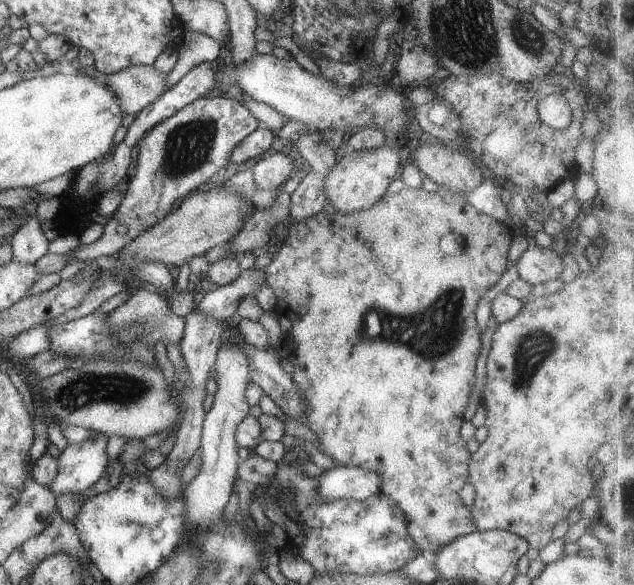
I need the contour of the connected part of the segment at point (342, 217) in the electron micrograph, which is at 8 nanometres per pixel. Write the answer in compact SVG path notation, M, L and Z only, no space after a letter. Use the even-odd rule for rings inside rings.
M440 187L440 188L439 188L439 190L438 190L438 191L435 191L435 192L427 192L427 191L426 191L426 190L423 190L423 189L422 189L422 188L418 188L418 189L416 189L416 188L407 188L407 189L406 189L406 190L402 190L402 191L401 191L401 192L398 192L398 193L395 193L395 194L393 194L393 193L390 193L390 192L389 192L389 191L388 191L388 193L386 193L386 194L384 194L384 195L383 195L383 196L382 196L382 199L379 199L379 202L378 202L378 203L375 203L375 204L374 204L374 205L373 205L373 206L372 206L372 207L371 207L371 208L370 208L370 209L367 209L367 210L360 210L360 211L353 211L353 212L352 212L352 213L349 213L349 214L341 214L341 213L340 213L340 212L338 212L338 213L334 213L334 212L332 212L332 211L330 211L330 210L328 210L328 209L326 209L326 210L322 210L322 211L319 211L319 212L318 212L318 213L317 213L317 214L316 214L316 215L312 215L312 217L307 217L307 218L306 218L306 219L303 219L303 220L302 220L302 221L297 221L297 222L292 222L292 223L291 223L291 225L290 225L290 226L289 226L289 233L288 233L288 235L287 235L287 236L286 236L286 237L285 237L285 240L284 240L284 241L283 241L283 245L282 245L282 247L281 247L281 250L280 250L280 251L279 251L279 252L278 252L278 253L276 253L276 255L274 255L274 257L273 257L273 260L272 260L272 261L271 261L271 262L270 262L270 263L269 263L269 265L268 265L268 266L266 266L266 267L265 267L265 269L264 269L264 270L265 270L265 281L266 281L266 283L267 283L267 284L268 284L268 285L269 285L269 286L270 286L270 287L271 287L271 288L272 288L272 289L273 289L273 290L274 290L274 293L275 293L275 296L276 296L276 297L277 297L277 302L276 302L276 303L275 303L275 311L276 311L276 313L277 313L277 314L278 314L278 315L279 315L279 314L283 314L283 315L285 315L285 316L286 316L286 317L288 317L288 319L290 319L290 321L292 321L292 331L290 331L290 333L289 333L289 336L288 336L288 337L289 337L289 339L288 339L288 341L283 341L283 343L282 343L282 344L283 344L283 345L286 345L286 346L287 346L287 347L288 347L288 351L290 351L290 356L289 356L289 358L288 358L288 359L289 359L289 361L291 361L291 362L292 362L292 364L293 364L293 367L294 367L294 372L293 372L293 374L291 374L291 378L292 378L292 379L293 379L293 380L294 380L294 381L295 381L295 382L296 382L296 385L298 385L298 387L299 387L299 389L300 389L300 390L302 390L302 393L303 393L303 396L304 396L304 399L305 399L305 402L306 402L306 403L307 403L307 408L306 408L306 409L305 409L305 412L306 412L306 415L307 415L307 417L306 417L306 418L305 418L305 421L306 421L306 424L308 424L308 427L310 427L310 429L312 429L312 431L314 431L314 433L316 433L316 435L317 435L317 437L318 437L318 441L319 441L319 442L320 442L320 445L321 445L321 446L322 446L322 447L321 447L321 448L322 448L322 449L321 449L321 450L322 450L322 452L324 452L324 453L325 453L325 454L326 454L326 455L329 455L329 456L330 456L330 457L331 457L331 458L332 458L332 459L333 459L333 460L334 460L334 461L335 461L335 462L336 462L336 463L337 463L337 466L352 466L352 467L354 467L354 466L358 466L358 467L363 467L363 468L364 468L364 469L367 469L367 470L370 470L370 471L375 471L375 472L376 472L376 473L377 473L377 474L378 474L378 475L379 475L379 476L380 476L380 477L381 477L381 484L380 484L380 491L382 491L382 493L384 493L384 494L386 494L386 495L387 495L387 496L388 496L388 497L389 497L389 498L390 498L390 499L393 499L393 500L394 500L394 501L395 501L395 502L396 502L396 503L397 503L397 504L398 504L398 505L399 505L399 506L400 506L400 507L401 507L401 510L402 510L402 511L403 511L403 514L404 514L404 515L405 515L405 518L406 518L406 519L407 519L407 521L408 521L408 528L407 528L407 532L408 532L408 535L410 535L410 537L411 537L411 538L412 538L412 539L413 539L413 542L414 542L414 543L415 543L415 545L416 545L416 547L418 547L418 548L419 548L419 551L420 551L420 552L421 552L421 553L422 553L422 555L424 555L424 556L425 556L425 557L427 557L427 558L428 558L428 559L430 559L430 561L432 561L432 556L434 556L434 555L435 555L435 553L436 553L436 552L437 552L437 551L438 551L438 550L439 550L439 549L440 549L440 548L441 548L441 547L444 547L444 546L445 546L445 545L448 545L448 544L449 544L449 543L450 543L450 542L451 542L451 541L452 541L452 540L455 540L455 539L456 539L456 538L457 538L457 537L460 537L460 536L463 536L463 535L466 535L466 534L469 534L469 533L472 533L472 532L476 532L476 531L478 531L478 529L477 529L477 527L476 527L476 526L475 526L475 523L474 523L474 522L473 522L473 519L472 519L472 514L471 514L471 507L470 507L470 506L466 506L466 505L464 505L464 503L463 503L463 502L462 502L462 498L461 498L461 496L460 496L460 490L461 490L461 489L462 489L462 487L464 487L464 485L466 485L466 483L467 483L467 482L468 482L468 481L469 481L469 463L470 463L470 458L471 458L471 453L470 453L470 452L469 452L469 451L468 451L468 449L467 449L467 447L466 447L466 443L467 443L467 441L465 441L465 440L464 440L464 439L463 439L463 438L462 438L462 437L461 437L461 436L460 436L460 433L459 433L459 431L460 431L460 427L462 427L462 424L463 424L463 423L464 423L464 422L465 422L465 421L466 421L466 419L465 419L465 417L464 417L464 412L465 412L465 409L466 409L466 408L467 408L467 407L468 407L468 405L469 405L469 399L470 399L470 396L471 396L471 393L472 393L472 391L473 391L473 389L472 389L472 386L473 386L473 384L474 384L474 382L475 382L475 377L474 377L474 370L475 370L475 367L476 367L476 359L478 359L478 354L479 354L479 353L480 353L480 346L481 346L481 334L482 334L482 333L483 333L483 331L482 331L482 330L481 330L481 327L480 327L480 326L479 326L479 325L478 325L478 322L477 322L477 321L476 321L476 318L475 318L475 317L474 317L474 311L476 311L476 308L477 308L477 303L478 303L478 300L479 300L479 299L480 299L480 298L481 298L481 297L482 297L482 296L483 296L483 295L484 295L484 294L485 294L485 291L488 291L488 290L489 290L489 289L490 289L490 288L491 288L491 287L492 287L492 286L493 286L493 285L496 285L496 283L498 283L498 279L500 279L500 277L502 277L502 274L503 274L503 273L504 273L504 272L505 272L505 271L506 271L506 270L507 270L507 268L508 268L508 250L509 250L509 249L510 249L510 244L511 244L511 241L512 241L512 239L513 239L513 237L514 237L514 234L513 234L513 233L512 233L512 231L511 231L511 230L510 230L510 229L508 229L508 228L506 228L506 227L505 227L505 226L504 226L504 223L503 223L503 222L499 222L499 221L498 221L498 220L497 220L497 219L494 219L494 218L493 218L493 217L490 217L490 216L489 216L489 215L486 215L486 214L483 214L483 213L482 213L482 212L479 212L479 211L478 211L478 210L477 210L477 209L474 209L474 206L473 206L473 205L470 205L470 202L469 202L469 201L468 201L468 200L467 200L467 199L466 199L466 196L465 196L465 194L464 194L464 193L463 193L463 192L458 192L458 191L456 191L456 190L451 190L451 189L450 189L450 188L442 188L442 187ZM372 309L376 309L376 311L384 311L384 313L388 313L388 317L387 317L387 318L385 318L385 319L383 319L383 321L382 321L382 327L381 327L381 322L380 322L380 319L379 319L379 317L378 317L378 314L377 314L377 313L376 313L376 312L375 312L375 311L372 311ZM368 311L372 311L372 312L370 312L370 313L368 313ZM366 313L368 313L368 314L367 314L367 317L366 317L366 320L367 320L367 324L368 324L368 326L367 326L367 331L366 331L366 335L368 335L368 336L369 336L369 337L376 337L376 336L378 336L378 335L379 335L379 334L380 334L380 332L381 332L381 330L382 330L382 332L381 332L381 334L382 334L382 336L383 336L383 338L384 338L384 339L368 339L368 337L364 337L364 315L366 315ZM400 325L402 325L402 327L404 327L404 331L402 331L402 328L401 328L401 326L400 326Z

